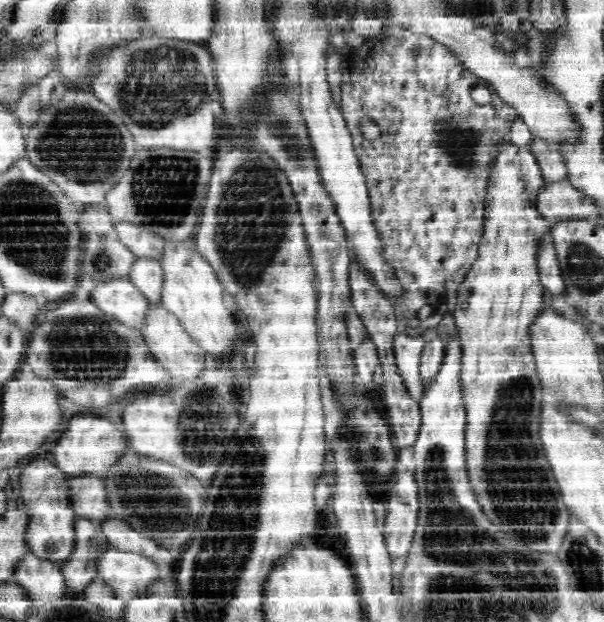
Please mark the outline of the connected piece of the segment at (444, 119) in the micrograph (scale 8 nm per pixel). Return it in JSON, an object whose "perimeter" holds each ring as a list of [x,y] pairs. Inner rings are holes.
{"perimeter":[[[402,26],[384,27],[379,34],[365,36],[362,45],[350,46],[350,50],[346,52],[345,59],[342,62],[344,74],[341,80],[341,100],[340,109],[344,115],[348,129],[352,133],[354,149],[360,164],[362,172],[368,174],[365,176],[369,199],[371,202],[372,224],[376,229],[377,240],[380,241],[381,250],[380,260],[384,265],[384,269],[388,269],[388,277],[392,277],[393,284],[396,285],[396,298],[393,299],[395,313],[400,324],[410,325],[412,327],[420,326],[420,318],[418,312],[422,306],[432,306],[436,308],[446,301],[446,282],[458,282],[459,286],[471,271],[472,265],[477,260],[480,248],[481,227],[484,218],[484,202],[487,196],[488,178],[490,166],[492,166],[492,158],[496,157],[497,148],[500,147],[502,135],[508,134],[513,121],[517,118],[518,113],[512,105],[507,102],[503,104],[477,104],[472,97],[470,91],[480,83],[490,87],[486,80],[482,80],[477,74],[471,70],[460,66],[460,63],[448,49],[444,48],[434,38],[424,34],[417,34],[415,31],[406,29]],[[370,118],[378,128],[380,128],[380,138],[376,140],[366,140],[362,134],[362,126],[360,120]]]}

